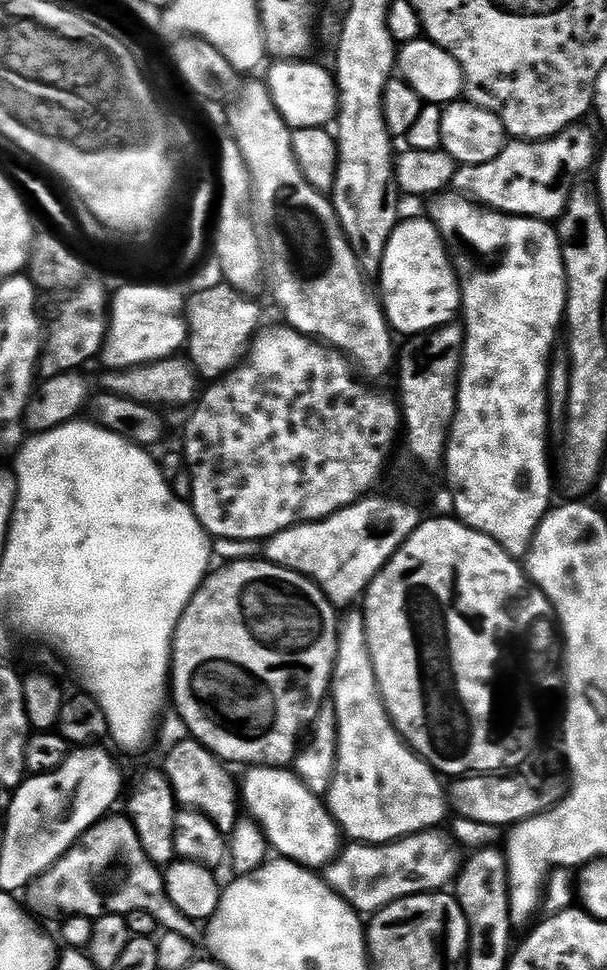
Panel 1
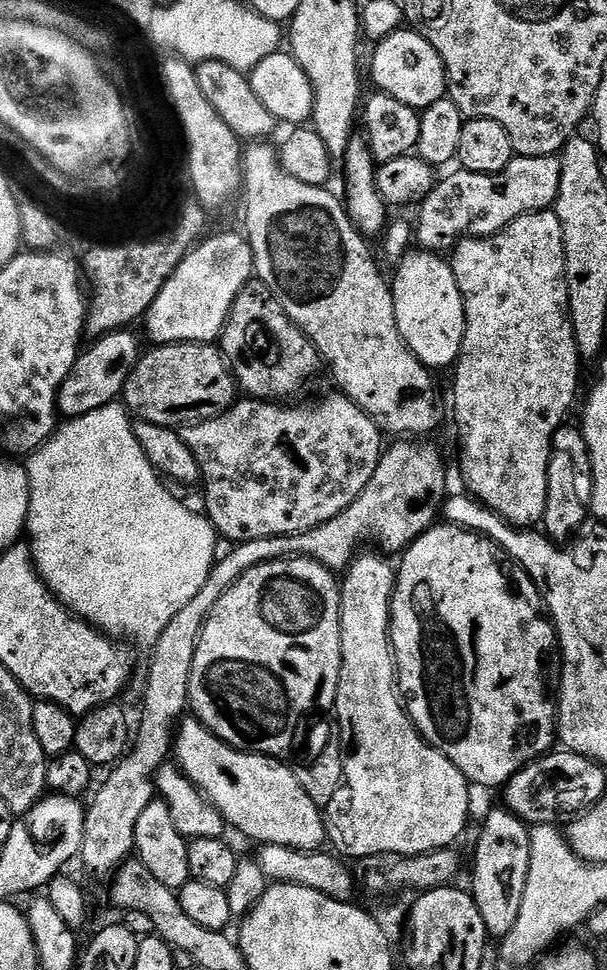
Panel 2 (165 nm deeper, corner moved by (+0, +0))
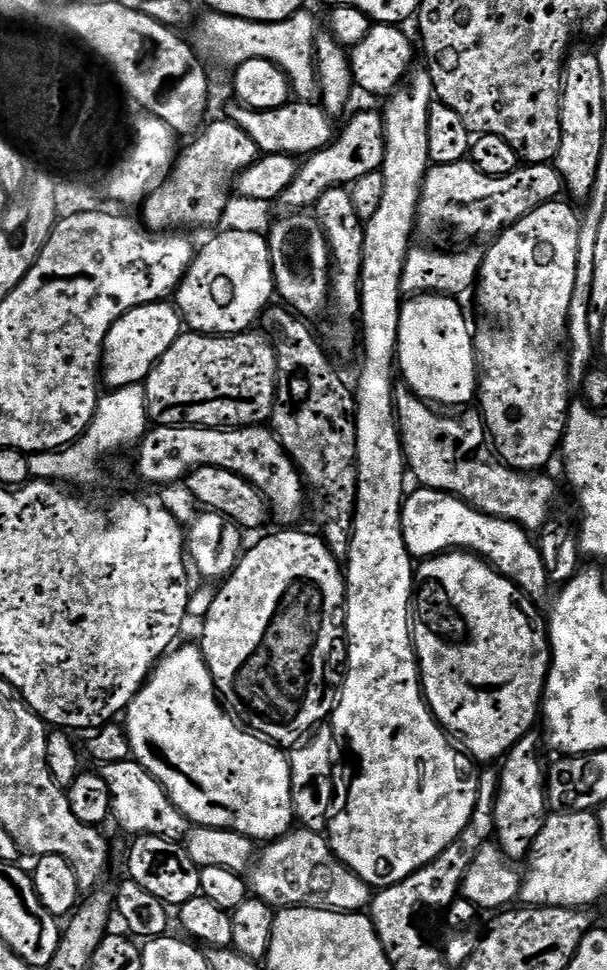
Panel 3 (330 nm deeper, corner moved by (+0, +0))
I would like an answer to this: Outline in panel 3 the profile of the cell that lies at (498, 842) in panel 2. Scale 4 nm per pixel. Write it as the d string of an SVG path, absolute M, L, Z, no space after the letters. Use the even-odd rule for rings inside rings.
M532 734L523 736L499 765L500 789L494 797L494 840L513 862L523 861L529 855L535 838L543 828L545 817L550 812L546 799L546 764L540 761L541 741L536 741L534 737Z

